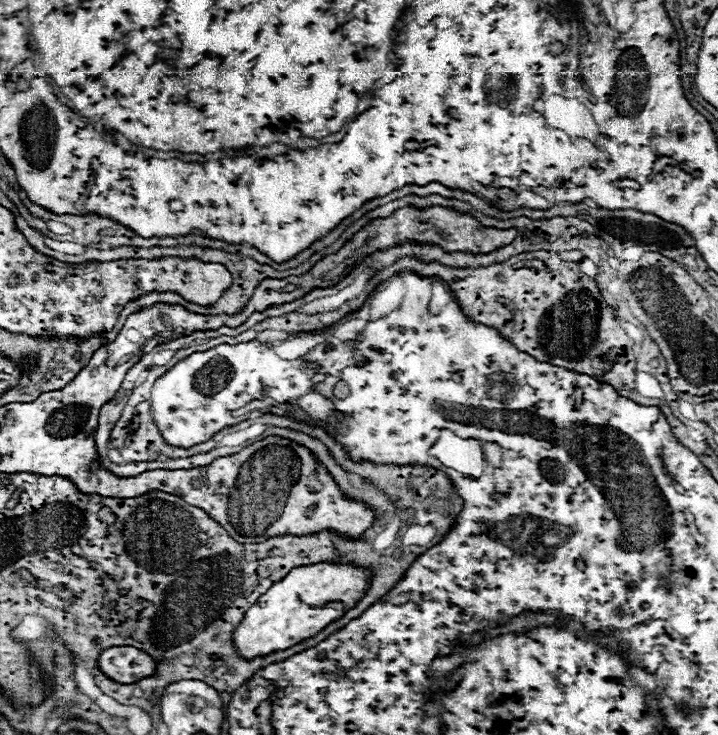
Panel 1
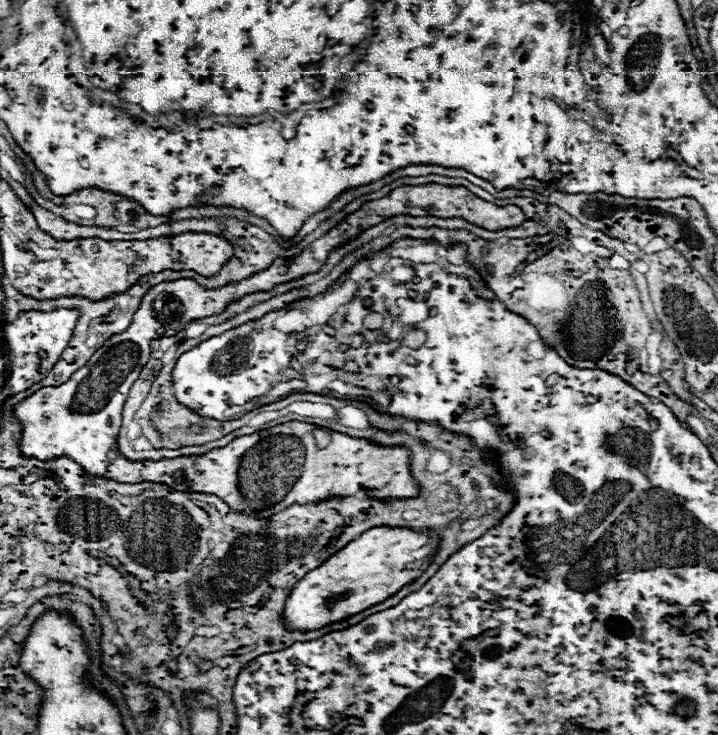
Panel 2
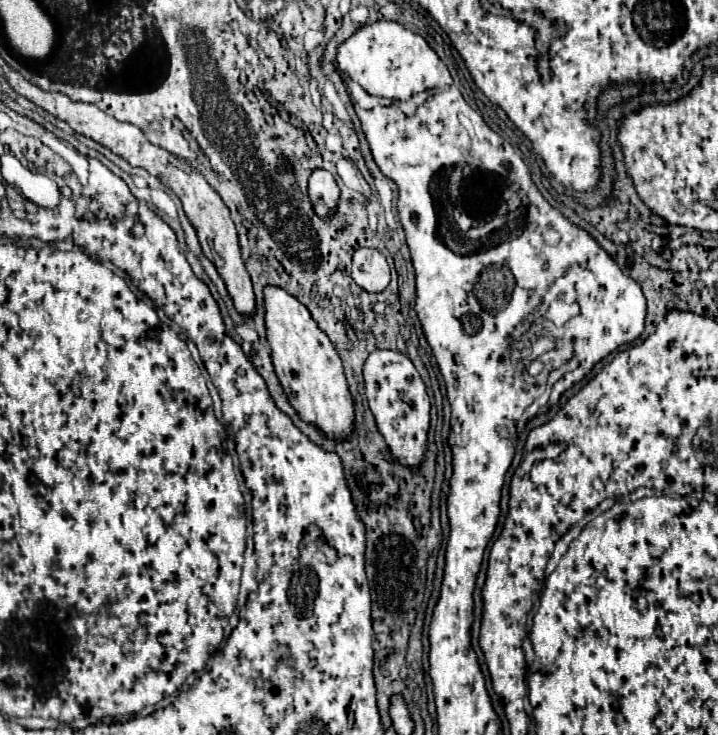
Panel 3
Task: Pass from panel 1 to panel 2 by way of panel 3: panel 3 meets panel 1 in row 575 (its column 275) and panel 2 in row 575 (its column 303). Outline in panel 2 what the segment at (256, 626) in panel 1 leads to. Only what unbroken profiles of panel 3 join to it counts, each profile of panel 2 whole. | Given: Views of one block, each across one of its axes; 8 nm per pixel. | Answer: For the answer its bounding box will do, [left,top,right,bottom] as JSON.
[284,528,436,632]

